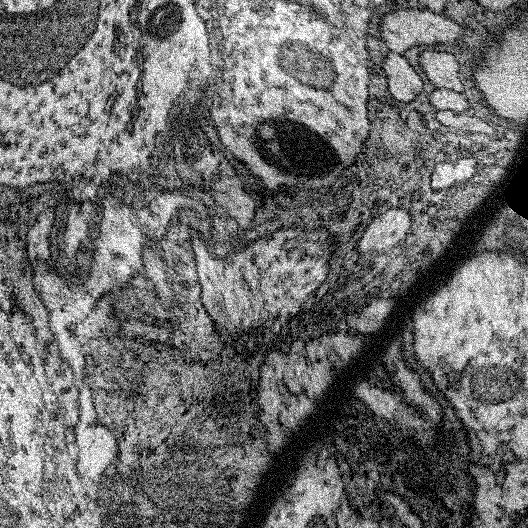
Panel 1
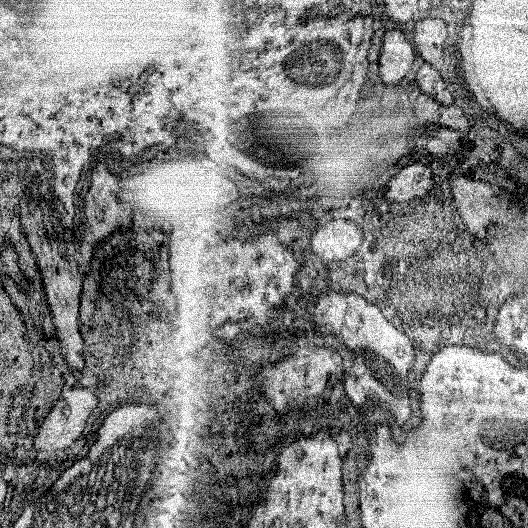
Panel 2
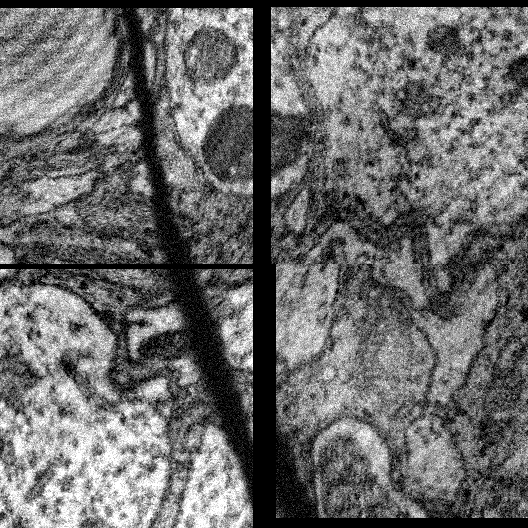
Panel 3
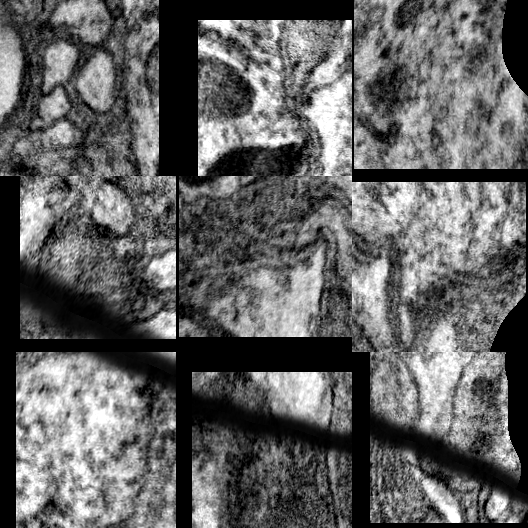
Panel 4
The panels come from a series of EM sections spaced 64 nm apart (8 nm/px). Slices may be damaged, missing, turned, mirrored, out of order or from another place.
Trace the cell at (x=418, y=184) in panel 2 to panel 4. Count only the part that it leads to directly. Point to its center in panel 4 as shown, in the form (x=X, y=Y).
(x=113, y=209)

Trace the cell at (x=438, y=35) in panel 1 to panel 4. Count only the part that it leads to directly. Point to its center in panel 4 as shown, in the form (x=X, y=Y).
(x=84, y=16)

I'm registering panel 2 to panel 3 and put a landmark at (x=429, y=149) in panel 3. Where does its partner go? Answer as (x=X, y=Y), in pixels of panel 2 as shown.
(x=100, y=95)

